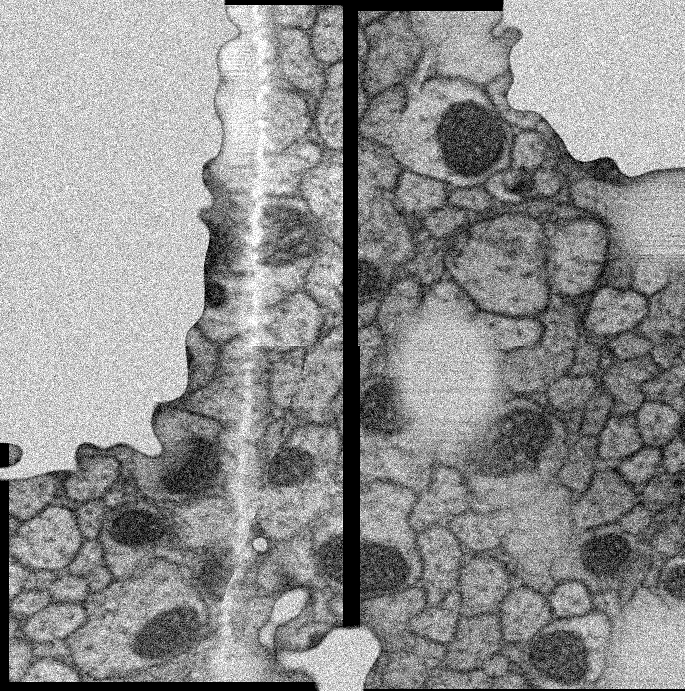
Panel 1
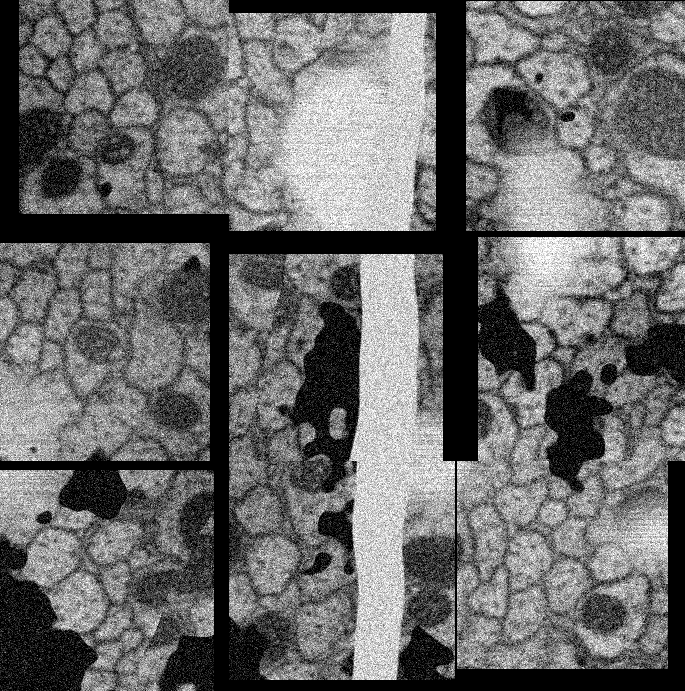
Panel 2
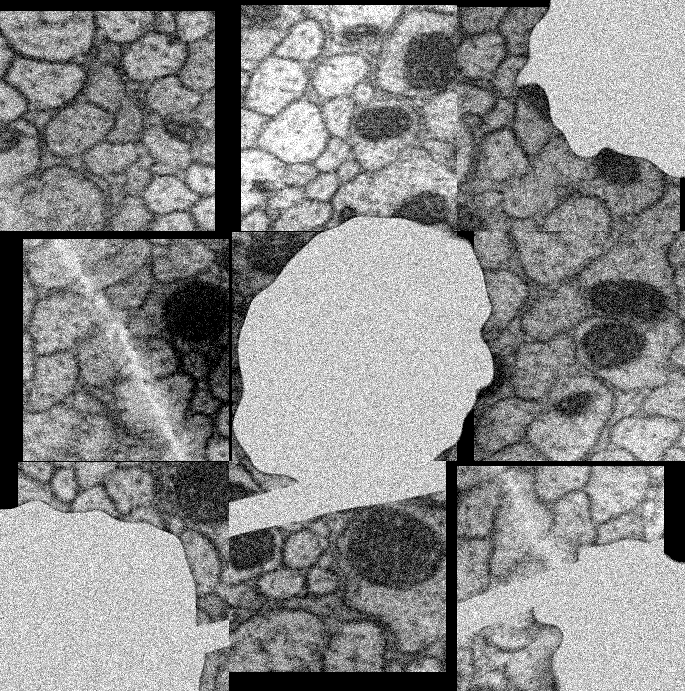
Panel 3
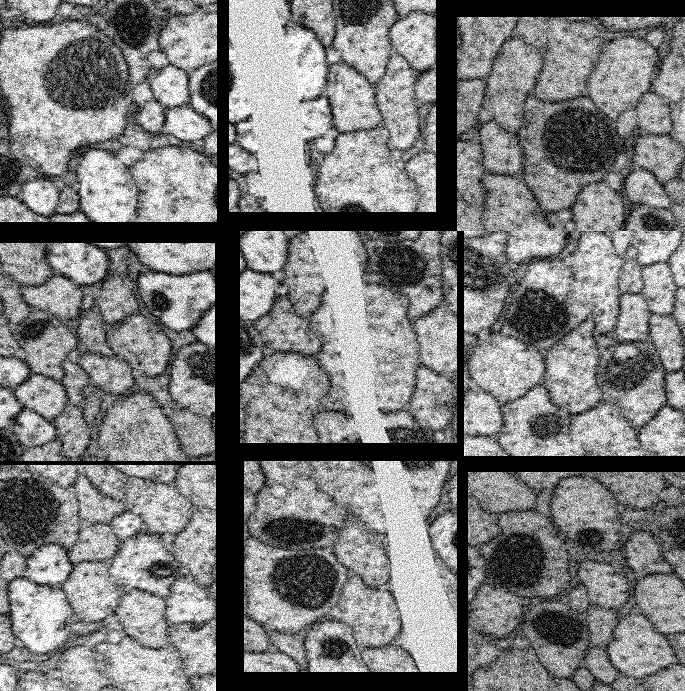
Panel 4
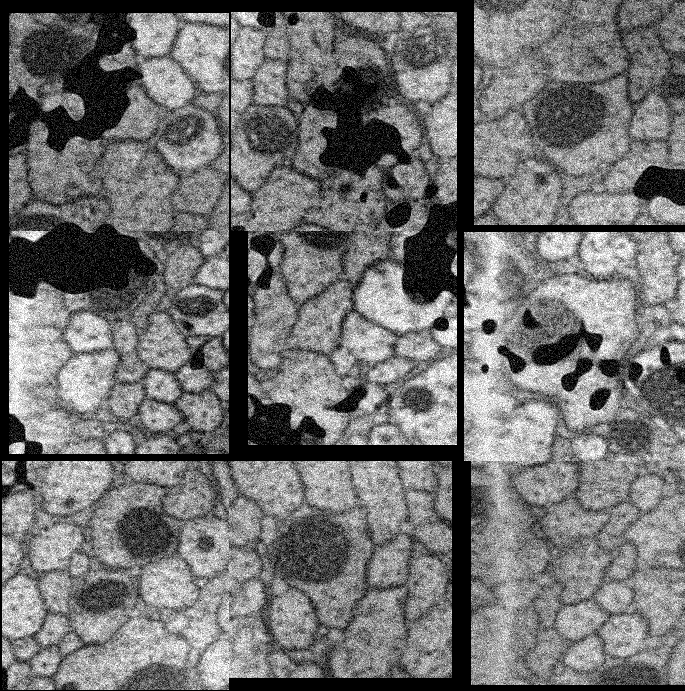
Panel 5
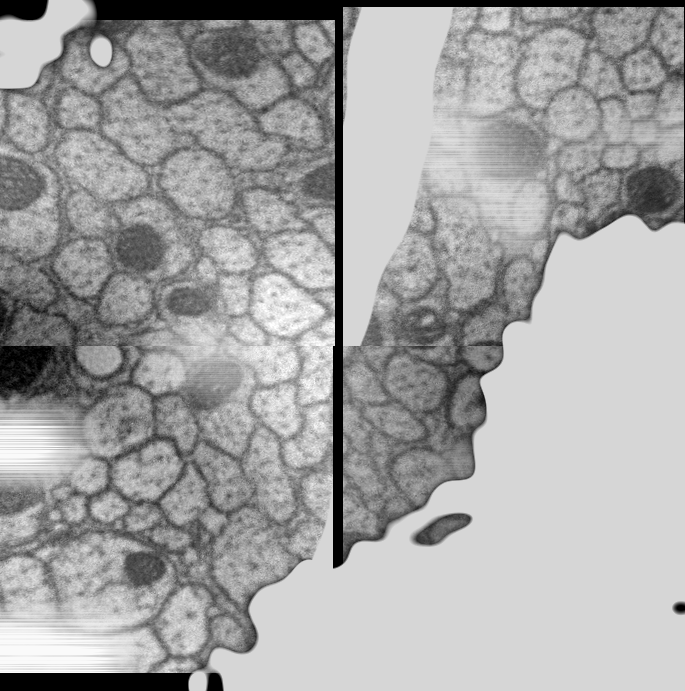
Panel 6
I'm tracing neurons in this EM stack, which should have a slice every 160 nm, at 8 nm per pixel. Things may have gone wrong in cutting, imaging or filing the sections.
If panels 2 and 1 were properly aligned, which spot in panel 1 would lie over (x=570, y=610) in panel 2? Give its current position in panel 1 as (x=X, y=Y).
(x=522, y=644)

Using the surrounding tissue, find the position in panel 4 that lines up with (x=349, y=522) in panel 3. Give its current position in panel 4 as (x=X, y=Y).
(x=127, y=52)

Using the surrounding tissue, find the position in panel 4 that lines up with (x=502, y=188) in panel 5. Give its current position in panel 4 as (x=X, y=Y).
(x=366, y=659)

